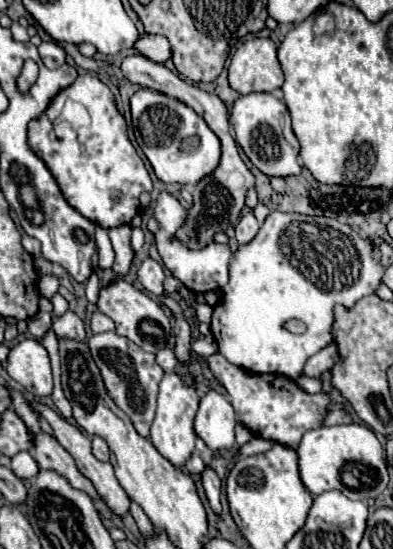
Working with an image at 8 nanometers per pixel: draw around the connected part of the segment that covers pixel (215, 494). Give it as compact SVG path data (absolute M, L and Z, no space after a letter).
M205 465L205 471L201 473L203 475L203 487L205 487L205 493L207 493L207 499L213 507L215 513L221 511L221 503L219 503L219 491L221 491L221 479L217 477L217 473Z

